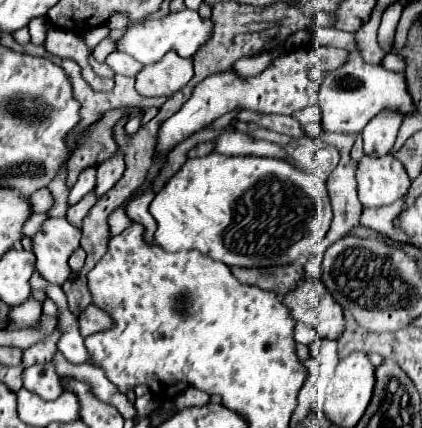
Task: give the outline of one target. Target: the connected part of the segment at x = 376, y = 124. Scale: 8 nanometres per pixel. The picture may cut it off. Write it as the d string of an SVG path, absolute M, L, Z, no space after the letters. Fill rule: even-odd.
M382 112L374 120L370 120L370 124L366 124L366 128L362 130L364 154L376 156L376 158L390 154L396 140L396 132L402 124L402 118L404 118L402 114Z

